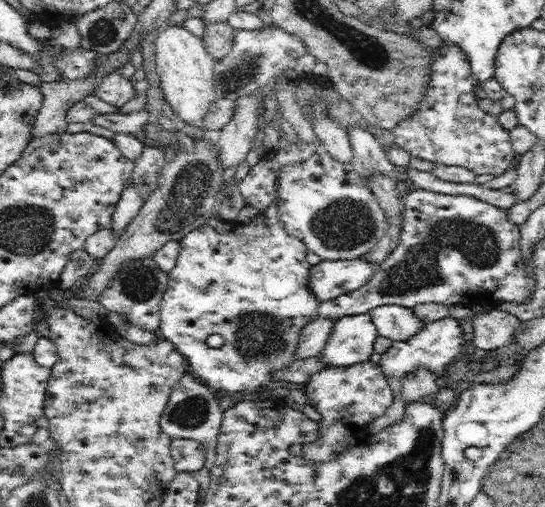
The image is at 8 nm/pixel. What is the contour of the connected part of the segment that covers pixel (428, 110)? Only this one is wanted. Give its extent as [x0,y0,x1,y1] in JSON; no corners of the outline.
[390,39,515,176]

